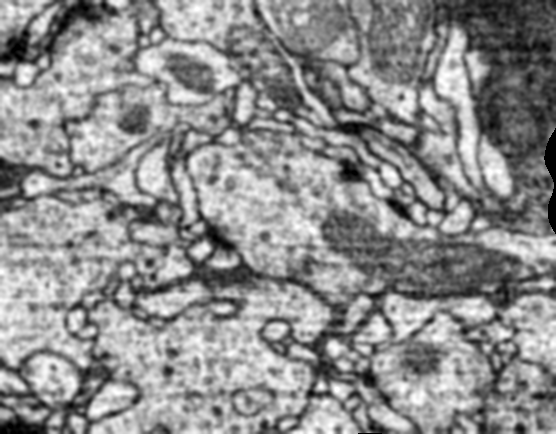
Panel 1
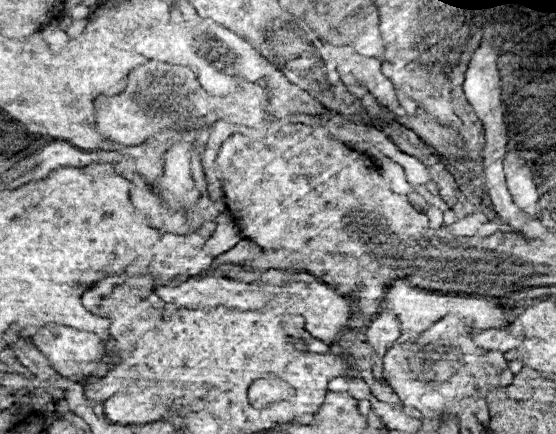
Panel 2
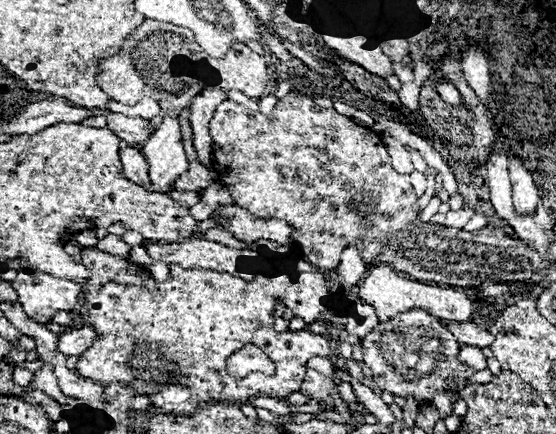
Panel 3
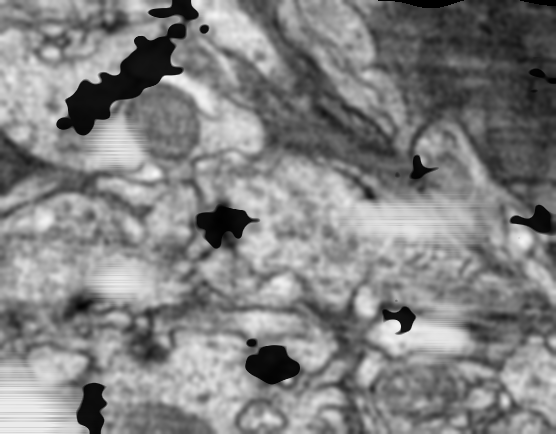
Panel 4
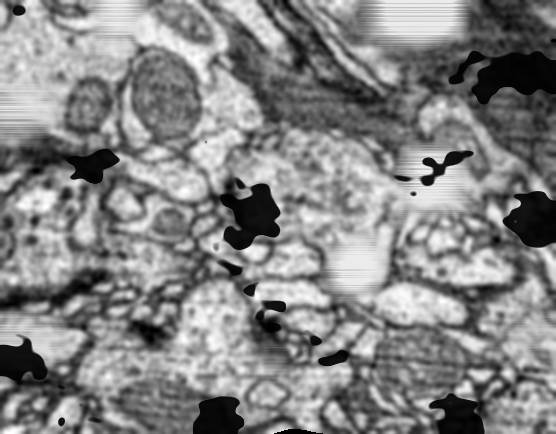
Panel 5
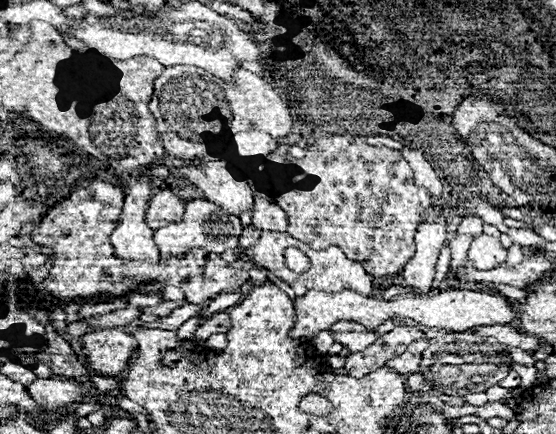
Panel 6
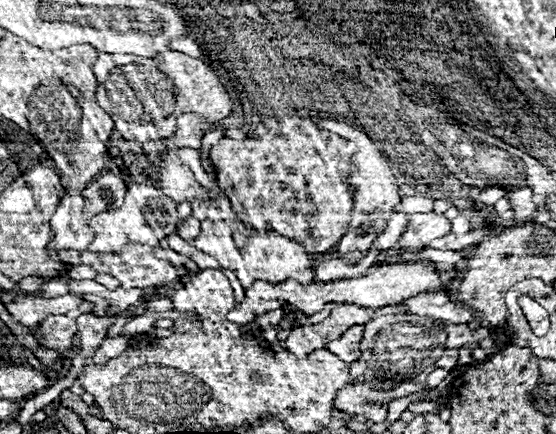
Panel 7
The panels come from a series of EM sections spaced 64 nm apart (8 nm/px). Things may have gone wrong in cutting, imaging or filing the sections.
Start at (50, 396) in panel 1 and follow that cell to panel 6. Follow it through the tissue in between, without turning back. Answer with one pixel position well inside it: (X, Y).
(107, 351)

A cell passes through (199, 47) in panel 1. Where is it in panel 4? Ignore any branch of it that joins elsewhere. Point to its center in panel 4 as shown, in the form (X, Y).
(189, 64)

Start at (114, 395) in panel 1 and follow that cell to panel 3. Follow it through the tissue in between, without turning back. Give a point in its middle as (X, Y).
(73, 343)

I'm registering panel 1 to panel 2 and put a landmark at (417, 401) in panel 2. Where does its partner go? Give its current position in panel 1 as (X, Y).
(403, 400)

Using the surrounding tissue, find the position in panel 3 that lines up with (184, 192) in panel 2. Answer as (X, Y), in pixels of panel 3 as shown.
(173, 154)

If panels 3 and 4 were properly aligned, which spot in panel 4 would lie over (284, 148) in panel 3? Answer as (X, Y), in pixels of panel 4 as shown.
(280, 206)

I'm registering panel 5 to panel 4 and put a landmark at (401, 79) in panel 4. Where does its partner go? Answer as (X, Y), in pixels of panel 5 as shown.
(403, 52)

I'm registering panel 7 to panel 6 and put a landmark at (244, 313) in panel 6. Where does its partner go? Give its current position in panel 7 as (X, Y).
(187, 298)

